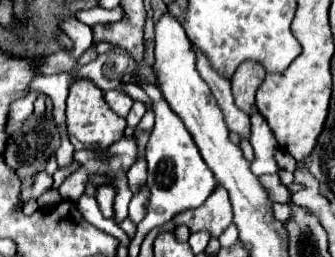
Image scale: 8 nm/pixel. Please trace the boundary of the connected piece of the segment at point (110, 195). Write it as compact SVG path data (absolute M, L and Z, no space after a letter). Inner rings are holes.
M100 186L100 196L96 196L96 200L102 210L102 216L108 220L114 220L114 198L116 190L112 186Z

